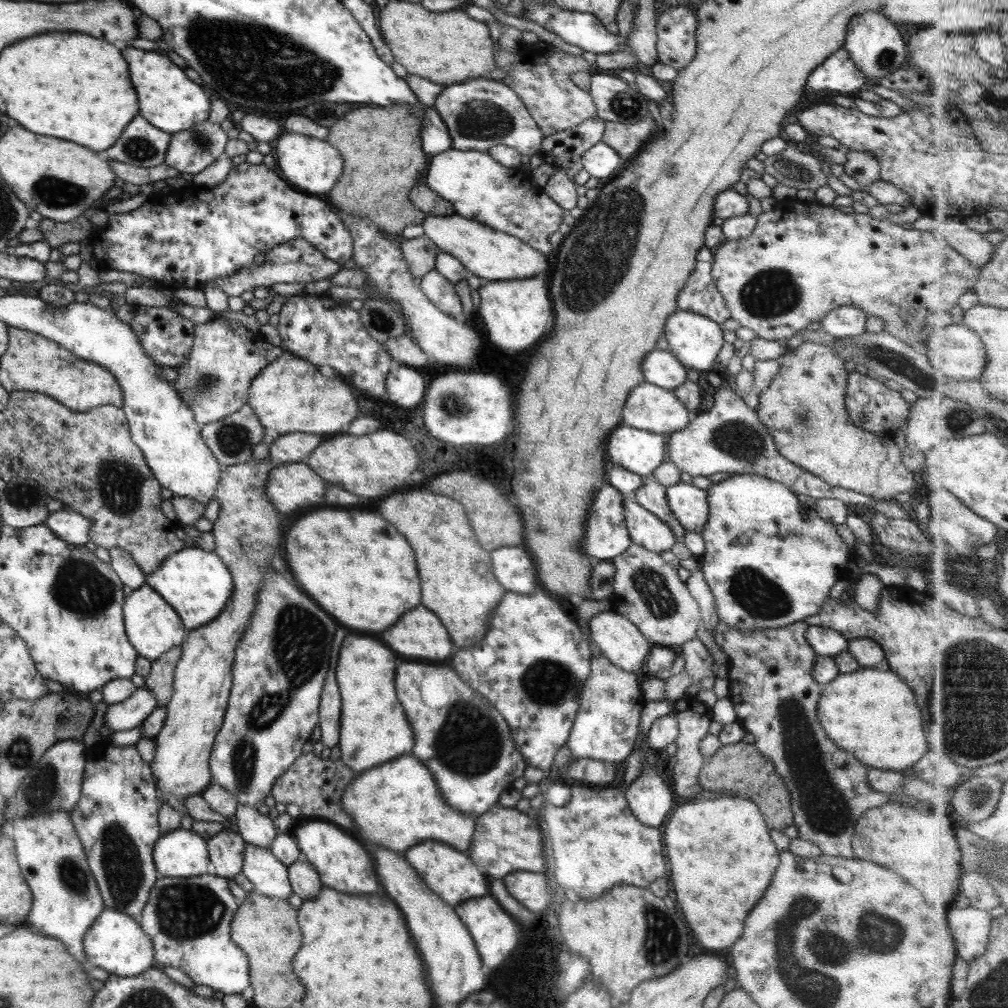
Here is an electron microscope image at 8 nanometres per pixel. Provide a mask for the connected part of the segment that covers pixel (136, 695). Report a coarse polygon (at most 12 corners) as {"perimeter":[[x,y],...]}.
{"perimeter":[[137,687],[106,708],[104,726],[117,732],[140,726],[156,707]]}

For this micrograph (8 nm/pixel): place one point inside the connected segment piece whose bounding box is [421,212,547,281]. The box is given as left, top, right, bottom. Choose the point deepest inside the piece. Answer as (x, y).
(492, 255)

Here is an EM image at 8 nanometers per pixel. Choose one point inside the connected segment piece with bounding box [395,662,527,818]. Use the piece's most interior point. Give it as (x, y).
(465, 743)

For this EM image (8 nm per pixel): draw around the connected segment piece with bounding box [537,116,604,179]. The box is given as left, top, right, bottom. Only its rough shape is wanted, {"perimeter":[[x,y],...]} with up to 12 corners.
{"perimeter":[[593,116],[543,137],[537,154],[570,179],[581,155],[601,140]]}

